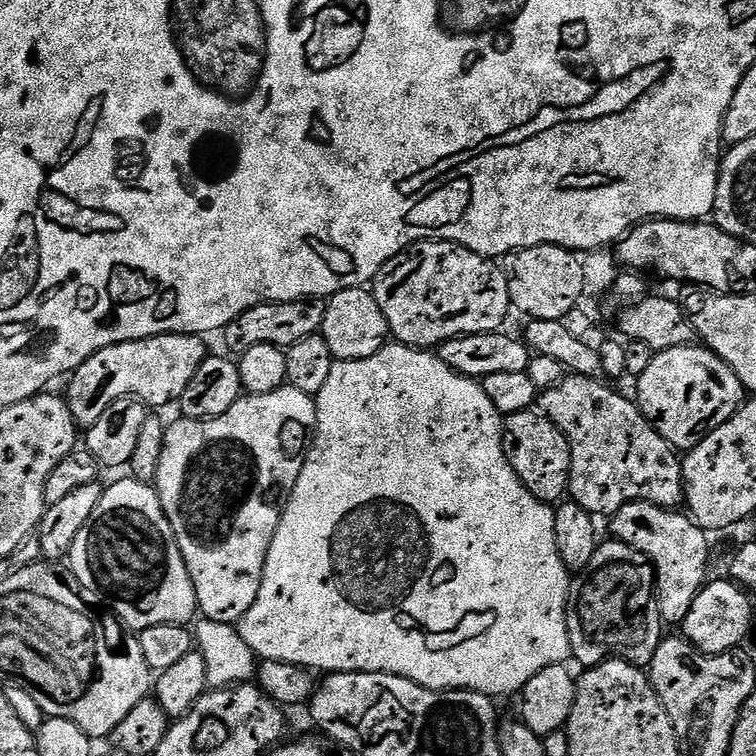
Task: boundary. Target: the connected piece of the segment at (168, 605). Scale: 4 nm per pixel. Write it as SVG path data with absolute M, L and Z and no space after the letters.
M127 479L105 487L94 514L78 530L70 553L72 573L85 590L101 588L117 596L120 622L133 633L163 624L191 625L198 612L194 582L162 502L151 483Z

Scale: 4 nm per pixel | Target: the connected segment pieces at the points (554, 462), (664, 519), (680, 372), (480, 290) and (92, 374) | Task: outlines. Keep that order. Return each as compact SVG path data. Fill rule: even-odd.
M529 410L505 416L504 449L510 466L514 466L514 474L518 474L522 486L526 486L534 498L550 505L565 499L570 478L570 446L562 430L558 430L543 412Z
M627 504L610 518L611 535L644 556L656 569L656 601L665 625L683 625L694 598L704 589L708 576L709 533L699 528L692 517L680 510L659 508L657 504Z
M695 343L655 353L635 384L634 399L641 412L677 450L687 450L702 442L702 438L728 421L746 399L746 389L738 374L710 349Z
M420 240L417 244L411 244L405 252L400 252L393 260L386 262L386 266L382 266L382 270L376 275L376 279L370 285L370 291L386 318L389 333L399 343L406 344L409 348L422 348L425 350L435 349L450 338L469 336L470 334L482 334L483 332L495 332L503 329L505 327L504 319L507 318L508 312L510 313L510 305L512 303L512 299L508 293L508 279L503 267L495 259L480 256L476 252L470 251L469 248L464 248L461 244L454 244L450 240Z
M172 332L169 336L151 336L145 340L131 340L98 350L82 366L71 373L67 381L66 399L72 416L81 429L87 430L102 418L110 402L118 402L123 396L137 396L153 409L163 404L179 401L182 390L190 386L198 366L210 355L210 348L203 344L200 336L183 336Z

